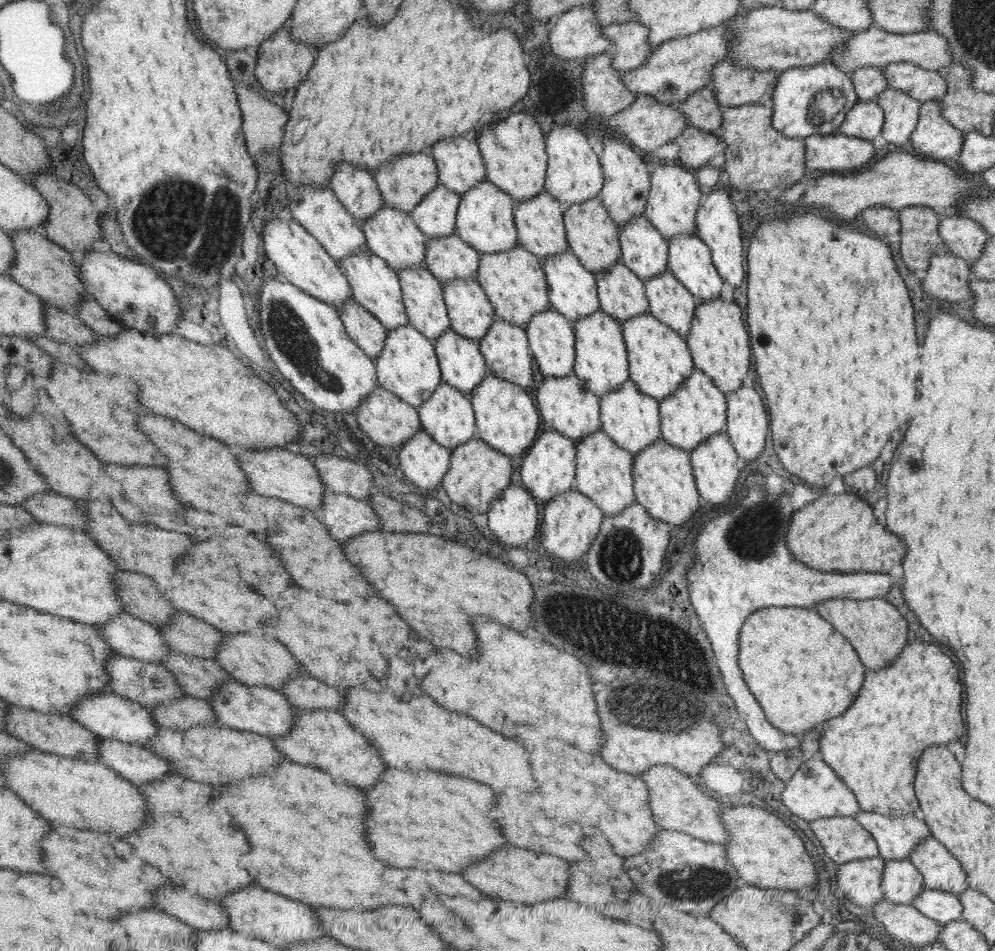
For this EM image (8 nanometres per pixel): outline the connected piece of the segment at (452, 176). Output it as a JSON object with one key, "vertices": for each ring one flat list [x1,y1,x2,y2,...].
{"vertices":[[462,136,439,140,430,155,437,164,440,182,458,195,487,179,486,163,476,140]]}

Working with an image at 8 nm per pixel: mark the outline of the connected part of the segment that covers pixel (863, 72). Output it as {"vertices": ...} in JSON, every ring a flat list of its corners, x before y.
{"vertices":[[882,67,857,68,851,75,854,92,860,101,876,100,888,89,888,82]]}

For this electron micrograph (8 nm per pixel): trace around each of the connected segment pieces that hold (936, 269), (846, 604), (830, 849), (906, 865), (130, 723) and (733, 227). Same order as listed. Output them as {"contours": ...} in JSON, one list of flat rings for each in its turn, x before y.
{"contours":[[[943,251,934,254,921,285,930,296,940,300,956,302,973,298,969,285,975,280,973,263]],[[883,597,866,600,828,599,816,604,814,609,850,641,868,670,878,670,895,661,912,636,906,619]],[[855,817,821,818,812,821,810,826,836,865,879,856,876,840]],[[909,859,886,860,881,888,885,899,893,904,912,905,925,889,923,876]],[[108,691,86,696,86,699,82,699,78,705,73,707,69,716,104,739,116,739,144,746,159,734,160,726,155,722,149,710,138,702]],[[714,189,706,199,703,200,702,206,696,214,697,235,707,243,711,248,711,259,715,263,715,267,719,268,720,276,724,277,728,284,736,289,742,284,742,280,746,278,746,270,744,270,744,244,740,238,740,224,738,224,738,216,730,204,730,196,728,191,724,189]]]}

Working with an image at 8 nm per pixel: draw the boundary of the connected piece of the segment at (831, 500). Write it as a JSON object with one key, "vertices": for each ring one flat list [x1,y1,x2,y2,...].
{"vertices":[[822,494,792,516,788,548,800,562,824,572,890,572,902,564,906,544,892,536,872,514,872,506,861,494]]}

